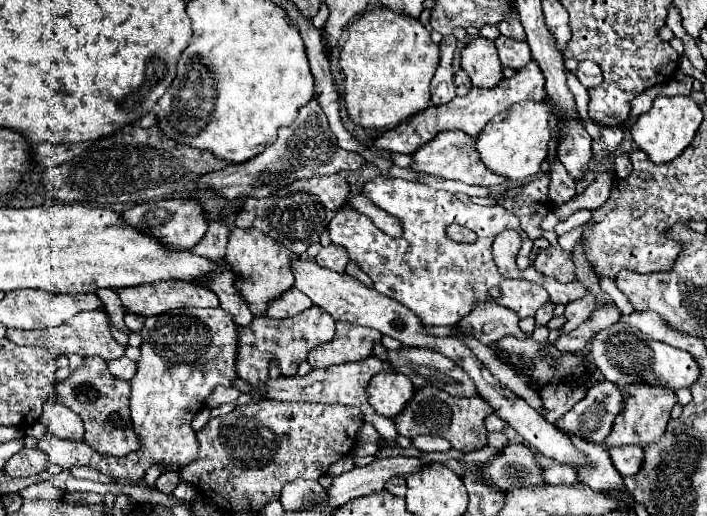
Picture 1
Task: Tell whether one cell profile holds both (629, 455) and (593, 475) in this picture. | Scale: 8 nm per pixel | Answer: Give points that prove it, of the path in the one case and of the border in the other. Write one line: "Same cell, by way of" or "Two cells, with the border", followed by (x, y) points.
Two cells, with the border (607, 447), (611, 460), (613, 460), (613, 464), (617, 467), (618, 473), (621, 473), (624, 477)

